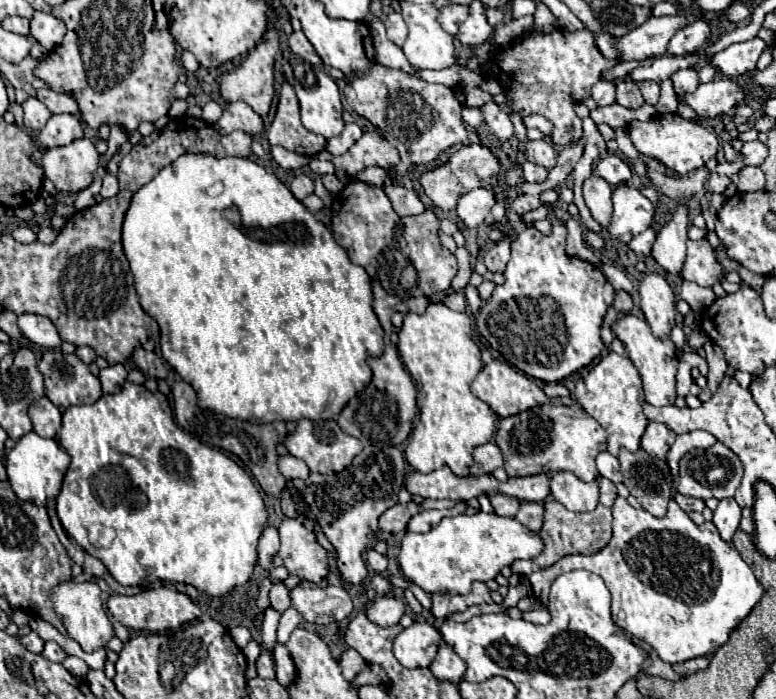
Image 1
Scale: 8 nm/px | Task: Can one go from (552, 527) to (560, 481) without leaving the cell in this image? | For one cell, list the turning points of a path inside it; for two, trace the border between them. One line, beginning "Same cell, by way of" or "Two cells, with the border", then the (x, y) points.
Two cells, with the border (551, 497), (552, 499), (557, 500), (557, 502), (563, 504), (565, 508), (568, 508), (573, 512), (592, 512), (597, 507), (600, 498), (598, 477)

